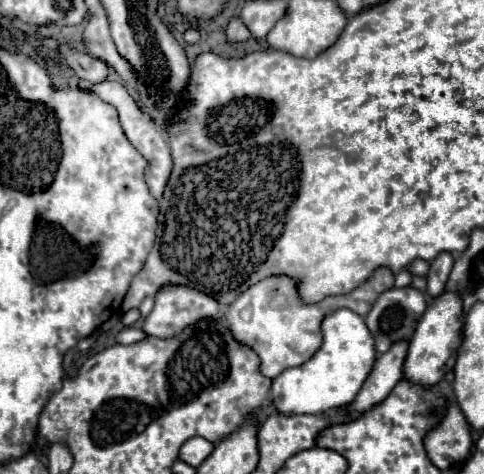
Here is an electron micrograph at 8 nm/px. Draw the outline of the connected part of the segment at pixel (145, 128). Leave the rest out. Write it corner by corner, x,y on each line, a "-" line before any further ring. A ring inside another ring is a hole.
79,80
79,88
85,90
85,92
91,92
95,94
97,98
101,98
103,102
111,104
117,108
119,112
119,120
121,120
121,126
123,126
123,132
127,136
127,140
141,152
141,156
147,160
147,174
145,174
145,182
149,186
149,192
153,198
161,200
163,198
163,190
167,186
167,180
169,180
169,174
171,174
171,168
173,168
173,162
171,162
171,148
169,148
169,142
167,138
163,136
163,132
147,118
147,114
141,112
141,108
137,106
137,102
129,96
129,92
119,84
119,82
99,82
99,84
91,84
87,80

